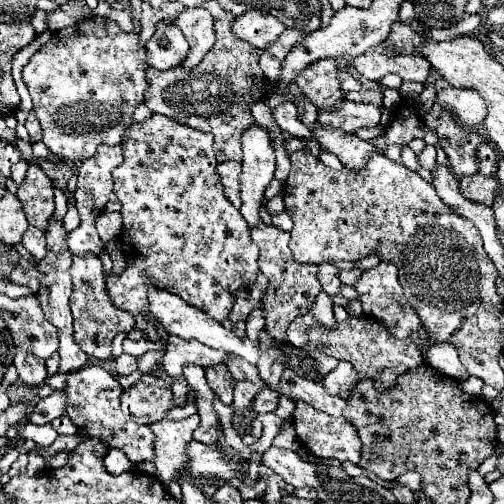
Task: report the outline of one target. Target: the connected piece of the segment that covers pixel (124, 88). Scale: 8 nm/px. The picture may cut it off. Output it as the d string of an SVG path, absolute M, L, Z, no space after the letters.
M94 19L82 21L76 27L60 29L52 39L42 45L30 63L24 67L24 83L34 101L34 113L44 129L44 145L60 157L72 161L86 161L96 153L100 143L118 145L122 141L124 129L132 125L132 113L138 103L144 101L146 91L146 49L140 47L136 33L124 33L114 21L108 25L98 25Z

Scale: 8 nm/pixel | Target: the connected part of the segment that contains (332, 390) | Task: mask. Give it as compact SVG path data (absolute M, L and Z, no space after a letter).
M340 361L338 367L324 377L322 385L324 385L326 393L338 395L340 391L350 389L350 385L354 385L356 381L358 381L358 377L356 377L356 371L352 369L352 365L348 365L346 361Z

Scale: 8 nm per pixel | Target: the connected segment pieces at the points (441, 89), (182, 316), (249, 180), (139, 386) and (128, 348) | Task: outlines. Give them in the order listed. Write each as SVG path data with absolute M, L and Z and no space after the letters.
M436 79L434 89L436 89L438 101L444 107L448 105L450 111L460 119L464 127L472 129L484 121L486 105L480 95L472 93L470 89L452 89L452 85L448 85L448 81L444 79Z
M154 281L148 283L148 303L150 303L148 309L154 315L154 319L160 321L170 335L178 335L182 339L198 339L200 343L204 343L204 345L208 345L212 349L222 349L222 351L228 351L228 353L236 353L238 357L246 359L252 365L258 363L260 347L254 347L254 343L250 339L238 339L234 335L234 331L224 329L216 319L208 317L206 313L200 313L200 309L188 305L186 301L182 301L174 293L168 293L166 289L160 289Z
M252 125L242 133L242 173L240 173L240 213L250 227L260 223L260 199L266 185L274 179L276 157L272 147L272 137L266 127Z
M144 375L132 387L124 389L120 397L122 411L140 425L150 425L166 417L166 413L174 407L172 389L166 381Z
M124 339L124 353L128 353L128 355L134 355L134 357L138 357L138 355L142 355L142 353L146 353L146 351L164 351L164 345L166 345L166 341L158 341L158 343L148 343L148 341L130 341L130 339Z

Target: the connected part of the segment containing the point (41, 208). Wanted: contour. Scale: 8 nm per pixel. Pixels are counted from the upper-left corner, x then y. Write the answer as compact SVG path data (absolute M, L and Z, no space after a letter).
M30 165L26 179L18 185L18 199L30 225L46 231L54 213L54 185L52 179L40 173L38 165Z

